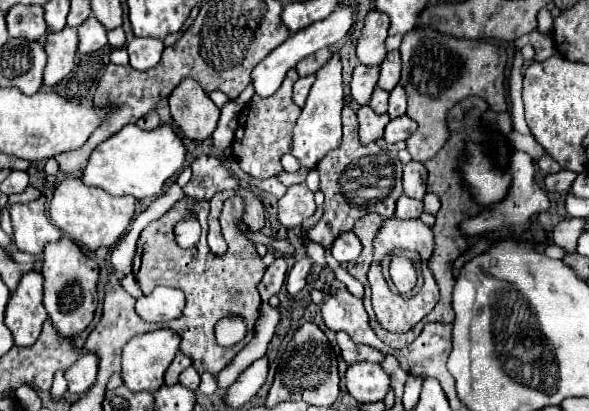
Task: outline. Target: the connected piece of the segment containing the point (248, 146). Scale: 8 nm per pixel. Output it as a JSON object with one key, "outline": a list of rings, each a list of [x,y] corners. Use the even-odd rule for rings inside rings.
{"outline":[[[289,70],[281,88],[273,96],[267,98],[253,96],[251,102],[241,110],[238,116],[238,128],[234,133],[231,150],[240,168],[253,178],[265,180],[279,174],[281,172],[279,158],[291,150],[291,126],[295,126],[301,114],[301,108],[291,98],[291,90],[297,78],[299,78],[297,72]]]}

